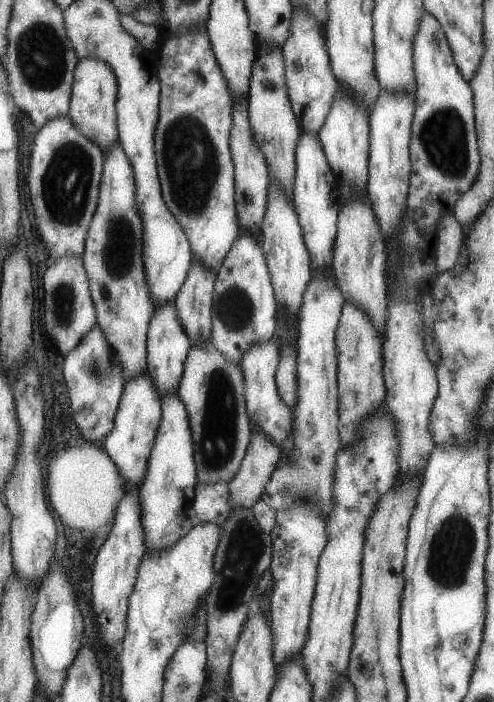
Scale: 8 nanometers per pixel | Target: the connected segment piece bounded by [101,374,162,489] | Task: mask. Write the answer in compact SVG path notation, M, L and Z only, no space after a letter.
M145 374L125 382L114 416L114 427L107 433L101 447L114 462L122 484L127 489L138 487L142 483L146 473L146 460L161 418L159 394L150 378Z

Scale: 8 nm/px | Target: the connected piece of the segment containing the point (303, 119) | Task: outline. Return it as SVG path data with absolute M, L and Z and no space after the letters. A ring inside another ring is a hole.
M292 11L292 21L289 25L289 36L280 48L282 50L282 59L284 64L284 81L286 84L286 93L297 121L300 131L315 135L321 128L325 117L329 112L329 107L336 92L336 78L330 69L329 57L327 54L325 38L323 38L323 27L310 15L303 11Z

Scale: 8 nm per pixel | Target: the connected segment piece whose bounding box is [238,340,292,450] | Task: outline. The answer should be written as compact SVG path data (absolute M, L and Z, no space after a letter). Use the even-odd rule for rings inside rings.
M274 340L264 345L253 345L245 353L238 366L241 369L244 380L245 410L251 425L254 425L259 433L263 433L274 445L281 450L282 442L290 434L292 410L279 398L274 372L278 363L278 346Z

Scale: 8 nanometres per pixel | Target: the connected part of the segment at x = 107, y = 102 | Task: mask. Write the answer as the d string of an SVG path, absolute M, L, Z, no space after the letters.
M94 58L77 59L72 74L72 87L68 104L69 120L73 126L91 142L94 142L102 153L112 147L118 140L116 131L116 110L114 107L117 85L110 66Z

